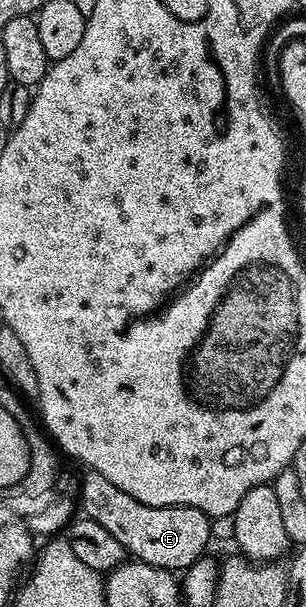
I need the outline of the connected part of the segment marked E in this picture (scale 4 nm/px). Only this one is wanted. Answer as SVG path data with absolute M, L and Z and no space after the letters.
M87 473L83 479L83 511L82 514L93 522L101 525L106 532L111 533L127 550L128 556L134 557L140 563L148 563L172 573L182 573L192 567L197 560L204 558L207 542L211 539L212 520L201 509L192 507L154 507L145 505L129 493L117 489L113 481L105 481L105 477Z

